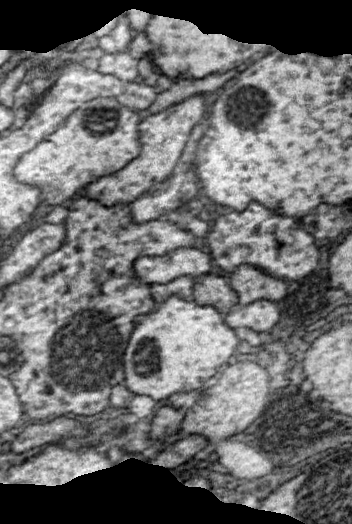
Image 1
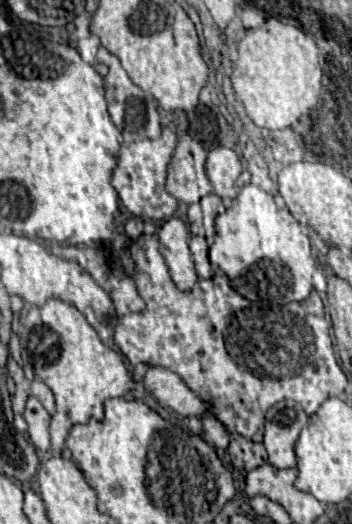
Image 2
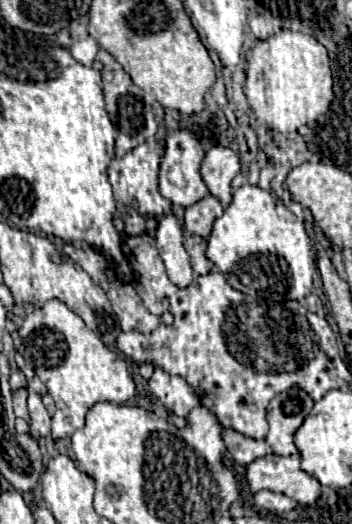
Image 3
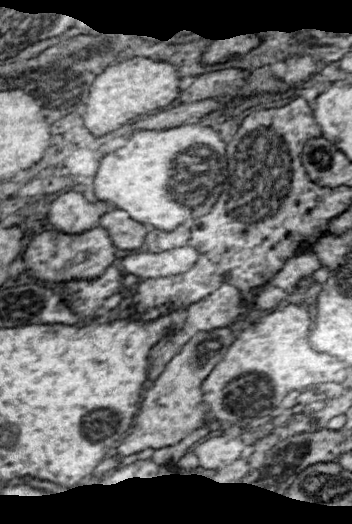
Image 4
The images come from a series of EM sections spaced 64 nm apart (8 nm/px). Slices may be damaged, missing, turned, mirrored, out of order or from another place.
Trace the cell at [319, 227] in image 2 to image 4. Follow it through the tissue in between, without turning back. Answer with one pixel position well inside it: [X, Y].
[139, 87]

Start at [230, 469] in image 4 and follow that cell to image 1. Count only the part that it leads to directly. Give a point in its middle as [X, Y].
[118, 39]

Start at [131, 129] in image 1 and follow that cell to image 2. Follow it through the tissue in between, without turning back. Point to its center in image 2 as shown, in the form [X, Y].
[67, 354]

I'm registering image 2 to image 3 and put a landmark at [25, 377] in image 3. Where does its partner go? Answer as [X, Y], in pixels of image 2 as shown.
[24, 375]

